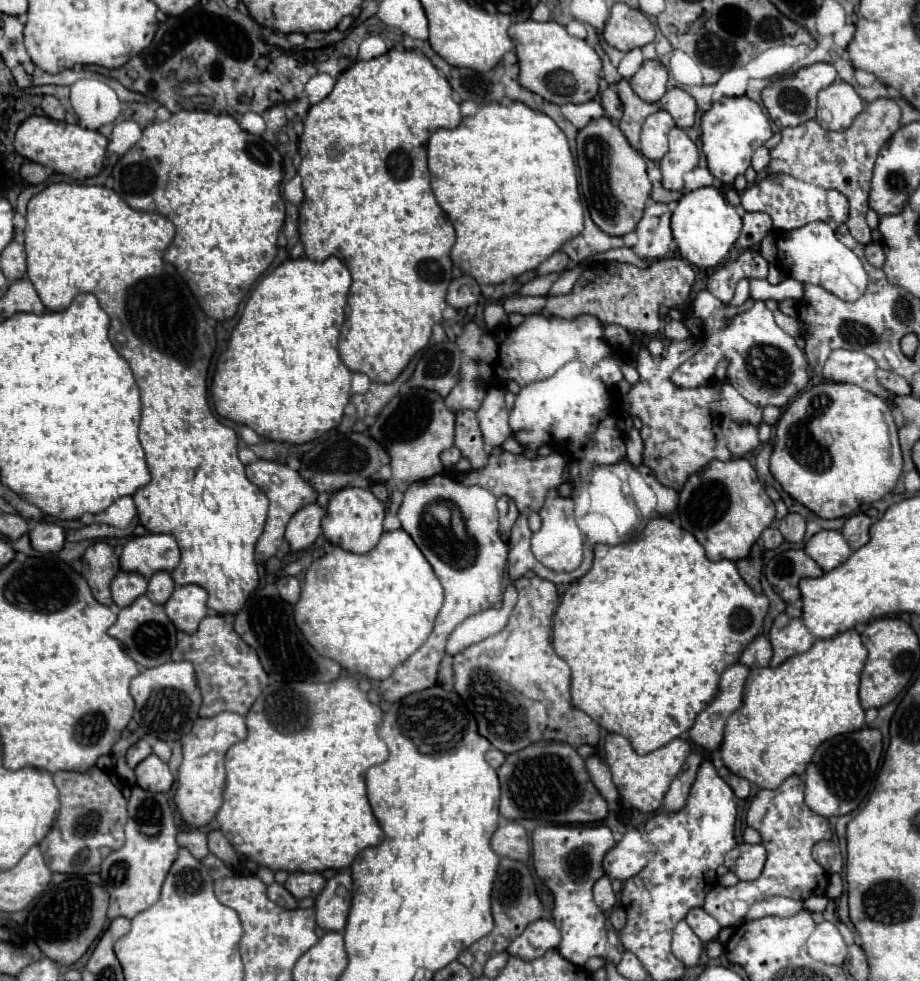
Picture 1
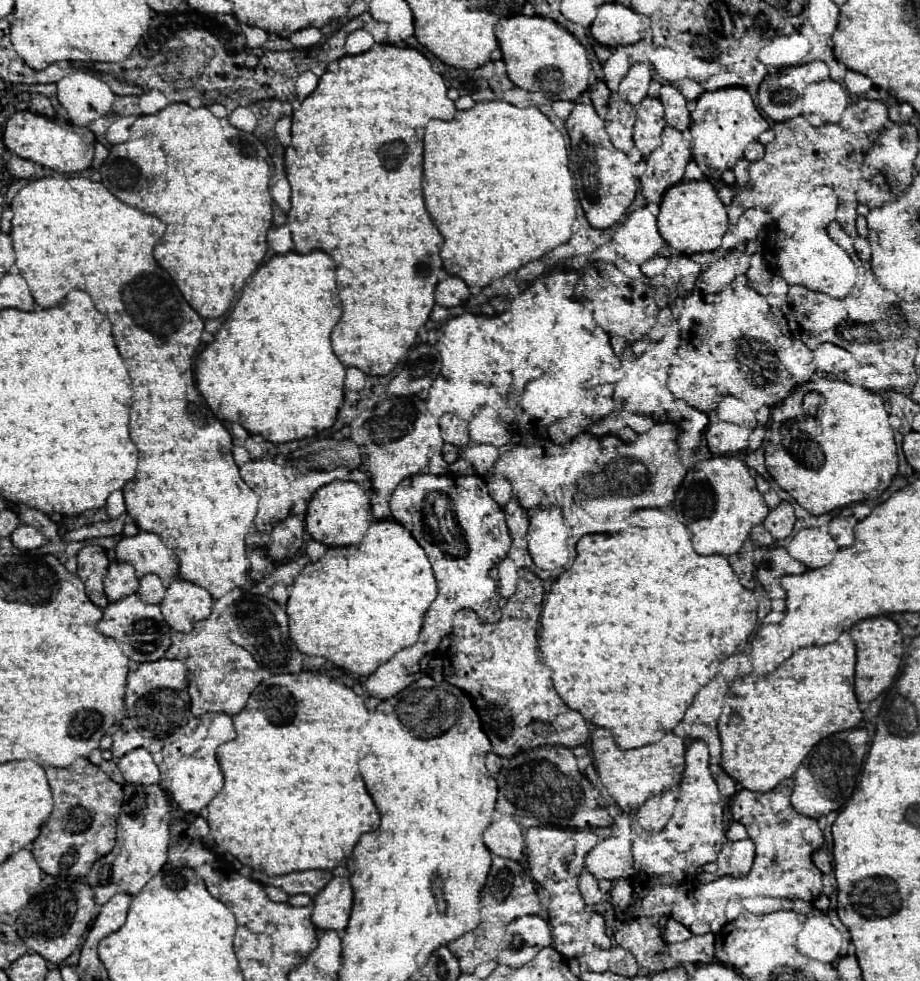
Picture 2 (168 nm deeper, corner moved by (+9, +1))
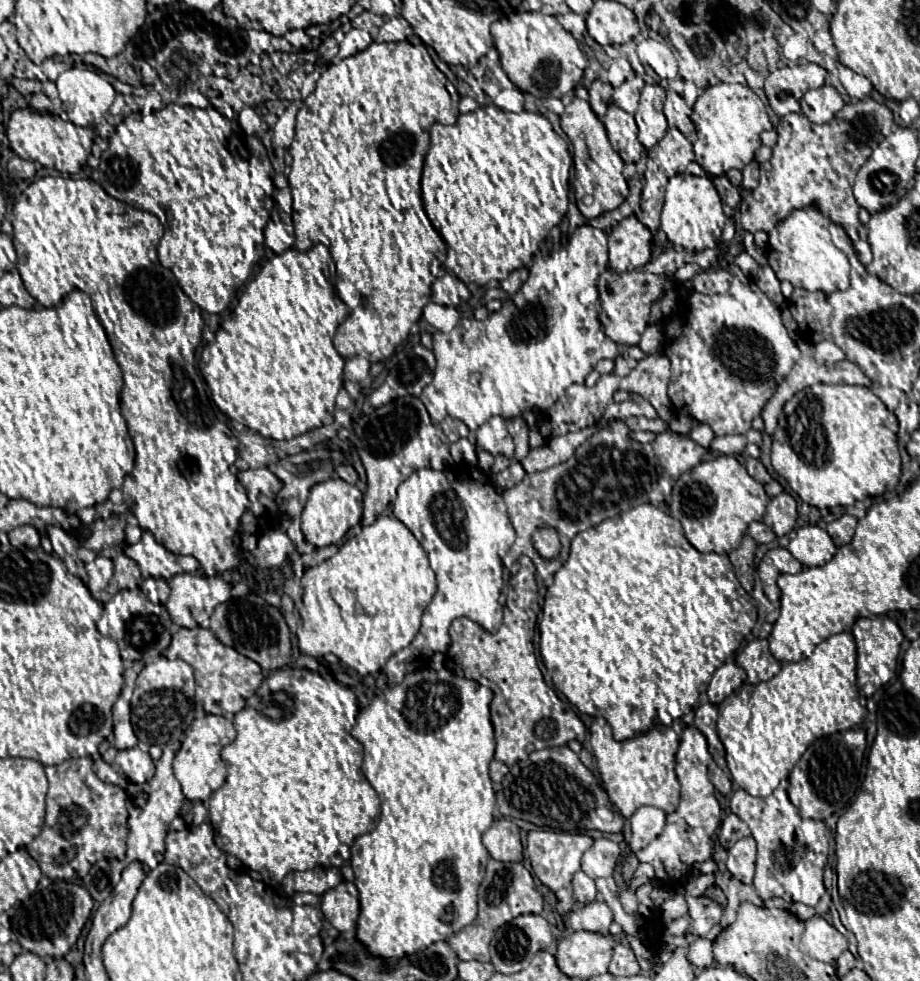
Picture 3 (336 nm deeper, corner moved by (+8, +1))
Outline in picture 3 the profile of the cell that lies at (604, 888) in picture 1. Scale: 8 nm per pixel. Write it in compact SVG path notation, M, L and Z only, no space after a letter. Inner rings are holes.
M578 872L572 880L572 886L574 886L574 896L580 904L590 904L596 900L596 894L598 894L598 888L594 884L594 880L590 876L586 876L584 872Z

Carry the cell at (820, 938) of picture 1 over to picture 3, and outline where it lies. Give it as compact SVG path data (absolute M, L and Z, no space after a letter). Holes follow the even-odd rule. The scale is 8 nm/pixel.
M814 916L806 920L800 948L820 962L834 962L848 948L848 940L822 916Z

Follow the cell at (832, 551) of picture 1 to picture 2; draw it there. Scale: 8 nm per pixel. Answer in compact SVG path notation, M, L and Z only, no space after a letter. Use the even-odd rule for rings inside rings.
M803 528L791 540L787 550L795 560L803 562L807 568L815 568L829 564L837 554L839 546L827 532L819 528Z

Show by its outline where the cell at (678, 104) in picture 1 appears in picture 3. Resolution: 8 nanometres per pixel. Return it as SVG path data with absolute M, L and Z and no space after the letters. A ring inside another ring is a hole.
M666 91L666 101L663 107L669 127L676 127L686 136L691 137L695 134L695 126L691 120L693 107L689 107L682 96L678 93Z

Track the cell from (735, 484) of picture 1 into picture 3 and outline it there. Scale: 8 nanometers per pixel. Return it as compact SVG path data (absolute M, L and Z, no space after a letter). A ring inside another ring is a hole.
M734 456L704 460L690 472L682 474L672 488L670 514L680 520L686 538L698 552L728 554L742 544L748 524L762 520L770 502L764 486L756 482Z

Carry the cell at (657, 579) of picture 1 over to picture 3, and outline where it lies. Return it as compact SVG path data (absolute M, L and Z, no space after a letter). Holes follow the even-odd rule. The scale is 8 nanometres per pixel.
M640 504L616 518L604 520L596 528L588 528L572 540L570 556L564 562L564 566L554 574L554 584L547 589L542 606L542 617L538 624L540 630L540 654L542 662L552 678L552 684L558 692L562 692L582 714L588 714L592 718L602 716L614 730L614 740L622 742L634 736L640 736L648 730L652 730L658 722L670 726L676 718L683 714L690 714L698 704L700 696L706 690L708 682L712 680L712 674L718 666L722 666L728 658L732 658L744 638L750 634L750 630L756 624L756 600L740 586L740 582L734 576L732 564L726 554L702 554L698 552L684 536L682 524L674 520L672 516L664 514L660 508L652 504Z

